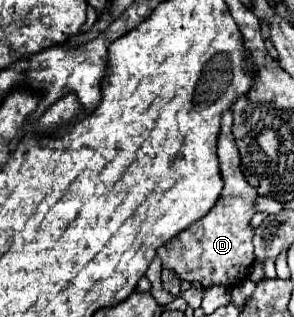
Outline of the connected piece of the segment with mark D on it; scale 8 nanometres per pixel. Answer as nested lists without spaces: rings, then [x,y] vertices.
[[[232,111],[222,113],[222,129],[218,135],[218,157],[220,157],[220,173],[224,181],[224,189],[220,193],[218,203],[206,213],[200,221],[196,221],[196,229],[184,229],[176,237],[172,237],[166,245],[162,245],[156,253],[162,259],[162,267],[174,271],[180,279],[190,283],[200,283],[202,287],[212,285],[238,285],[246,279],[250,265],[254,263],[254,247],[252,237],[254,229],[250,227],[250,219],[254,211],[256,189],[244,179],[240,171],[240,157],[232,137]]]

